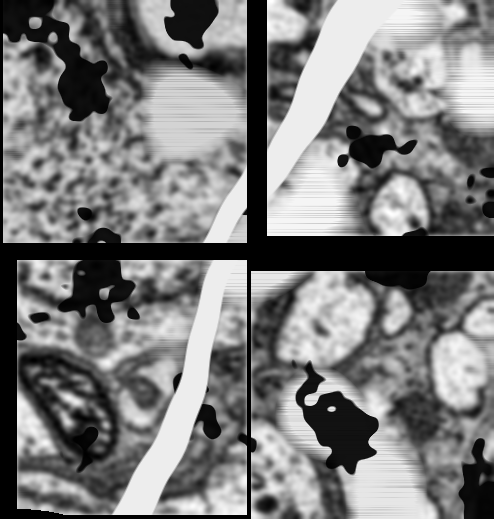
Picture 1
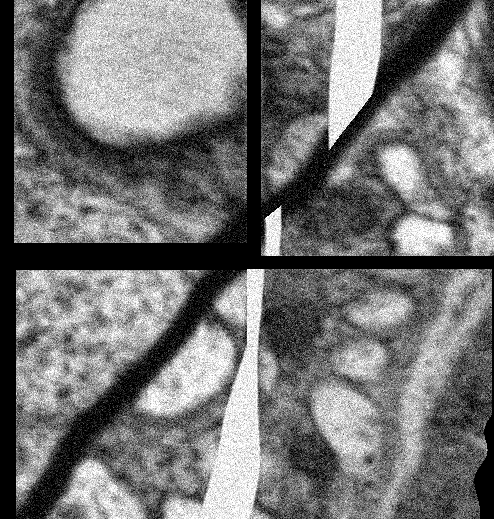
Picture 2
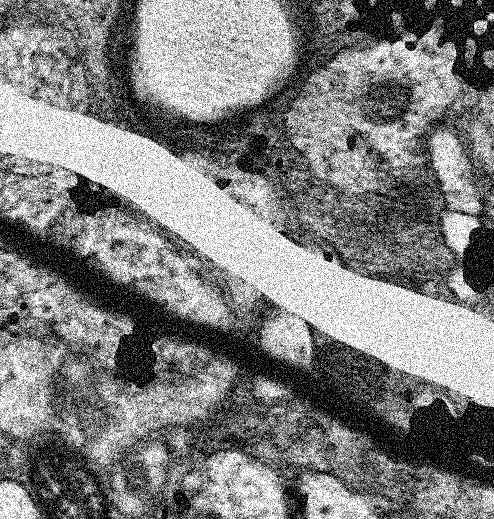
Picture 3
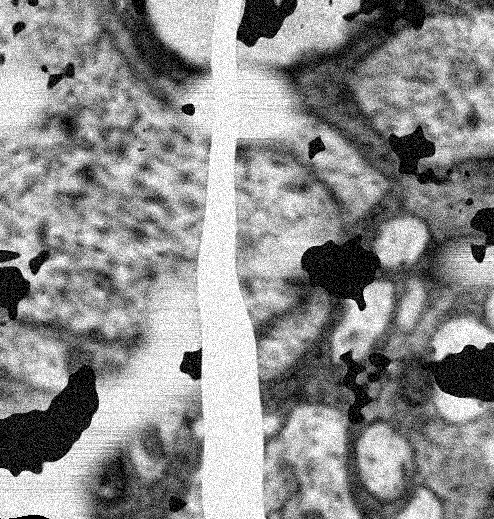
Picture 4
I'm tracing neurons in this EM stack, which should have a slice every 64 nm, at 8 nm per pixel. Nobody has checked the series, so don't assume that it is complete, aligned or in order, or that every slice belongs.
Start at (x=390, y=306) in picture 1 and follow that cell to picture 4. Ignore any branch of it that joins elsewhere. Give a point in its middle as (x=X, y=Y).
(x=413, y=303)

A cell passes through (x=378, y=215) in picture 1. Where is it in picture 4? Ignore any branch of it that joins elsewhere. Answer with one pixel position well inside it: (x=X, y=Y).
(x=401, y=244)

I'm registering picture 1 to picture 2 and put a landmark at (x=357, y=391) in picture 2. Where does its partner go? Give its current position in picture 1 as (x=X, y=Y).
(x=478, y=351)

